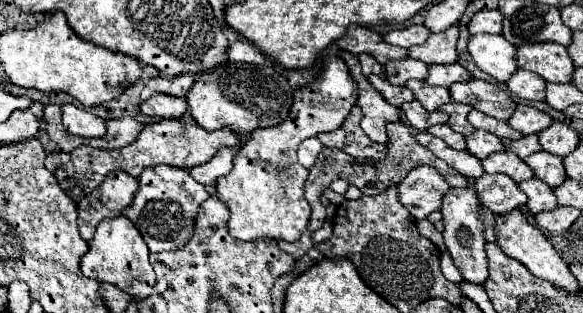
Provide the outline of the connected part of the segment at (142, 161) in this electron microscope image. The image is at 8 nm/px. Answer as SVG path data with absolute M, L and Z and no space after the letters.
M164 118L160 122L146 124L144 130L140 132L138 140L124 148L100 150L100 148L80 146L80 148L72 150L70 162L62 164L56 170L56 178L58 178L58 184L64 188L64 192L70 198L80 200L80 198L84 198L84 194L92 192L112 170L126 170L132 176L138 176L144 168L154 166L154 164L170 164L170 166L190 170L194 166L208 162L222 146L240 148L244 144L246 136L248 134L236 134L232 128L220 128L220 130L208 132L200 124L196 124L194 120L188 120L188 118Z

